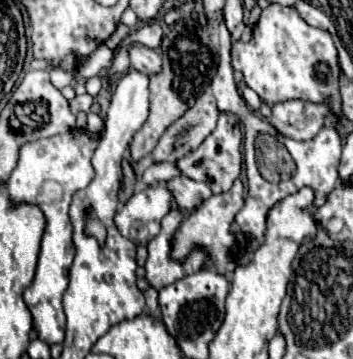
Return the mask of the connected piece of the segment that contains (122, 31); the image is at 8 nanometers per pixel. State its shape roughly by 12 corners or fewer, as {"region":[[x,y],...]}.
{"region":[[119,24],[115,32],[104,42],[114,49],[131,30]]}

